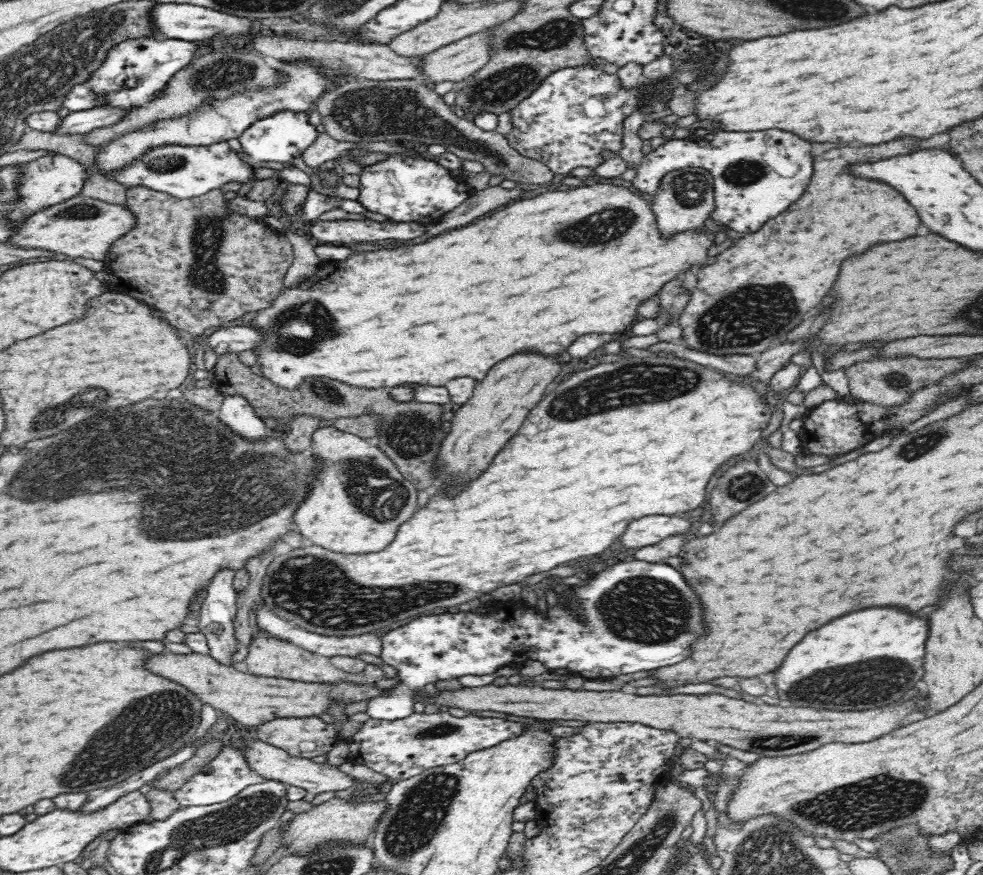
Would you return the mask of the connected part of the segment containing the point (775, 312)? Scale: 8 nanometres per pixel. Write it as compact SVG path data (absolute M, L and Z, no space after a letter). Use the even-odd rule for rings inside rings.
M904 134L902 138L896 138L888 144L880 144L880 146L862 146L862 148L854 148L854 146L844 146L844 148L834 148L834 150L828 150L820 154L820 156L814 156L813 161L813 176L809 186L805 188L804 194L794 202L791 206L788 206L788 210L784 210L780 215L768 220L766 224L755 233L750 233L744 237L735 241L729 248L712 258L711 262L707 264L702 264L696 268L696 277L698 278L698 283L691 291L691 297L688 301L687 307L681 312L679 316L679 323L683 328L683 338L682 342L690 348L696 350L701 350L702 352L708 352L710 354L715 354L716 356L728 355L728 354L749 354L755 356L761 352L764 352L770 346L777 343L780 338L786 338L786 334L790 330L794 330L804 314L808 310L812 310L816 304L820 304L824 300L824 296L832 290L828 286L834 286L836 278L838 278L838 270L840 270L840 264L852 256L852 254L860 254L864 252L868 246L872 246L874 242L880 242L880 240L904 240L904 238L912 238L916 236L916 230L920 226L920 218L916 214L916 210L908 204L906 197L898 192L894 187L888 188L888 184L884 182L878 182L878 180L864 180L860 177L858 180L856 178L850 178L850 170L854 170L854 162L880 162L880 160L888 160L888 158L894 158L894 156L906 156L906 154L912 154L912 152L918 152L919 150L932 150L924 149L921 147L922 141L926 138L917 138L917 136L908 136Z

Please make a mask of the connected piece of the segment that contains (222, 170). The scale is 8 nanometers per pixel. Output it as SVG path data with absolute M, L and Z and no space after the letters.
M227 141L210 144L209 146L184 146L168 144L168 147L155 147L141 155L132 165L115 168L114 171L101 171L101 174L124 186L144 187L153 191L165 192L177 199L194 199L214 188L221 188L229 182L246 183L254 181L251 166L242 162L237 152L230 149Z

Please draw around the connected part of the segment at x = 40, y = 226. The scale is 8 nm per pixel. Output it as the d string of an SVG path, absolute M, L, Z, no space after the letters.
M82 195L68 198L60 204L45 207L28 217L18 217L8 224L10 236L6 242L22 249L42 249L55 253L103 261L112 242L124 236L136 222L126 206L114 206Z

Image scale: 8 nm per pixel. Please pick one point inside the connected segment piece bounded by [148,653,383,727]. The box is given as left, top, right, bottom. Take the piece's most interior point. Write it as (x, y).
(252, 700)

